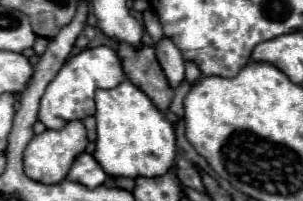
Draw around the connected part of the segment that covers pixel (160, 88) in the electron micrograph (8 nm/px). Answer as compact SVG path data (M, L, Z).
M122 41L118 45L118 55L122 57L128 81L138 85L138 89L142 89L160 111L166 111L172 103L174 89L168 85L168 79L156 59L154 47L142 45L136 49L134 45L126 45L126 41Z

